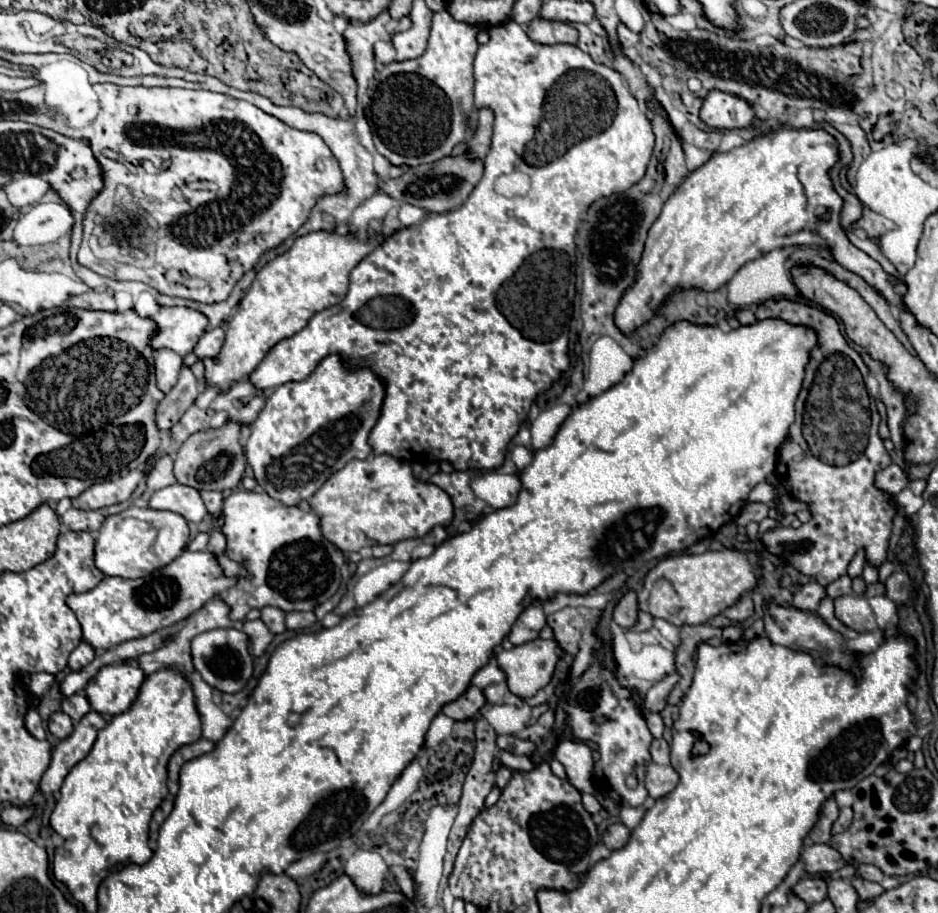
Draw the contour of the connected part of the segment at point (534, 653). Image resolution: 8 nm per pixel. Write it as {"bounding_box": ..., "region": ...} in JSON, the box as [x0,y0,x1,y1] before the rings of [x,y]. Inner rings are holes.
{"bounding_box":[495,639,565,699],"region":[[[535,639],[523,647],[513,647],[511,651],[499,649],[495,659],[499,667],[507,671],[507,685],[511,691],[521,699],[527,699],[551,681],[563,655],[565,651],[555,639]]]}

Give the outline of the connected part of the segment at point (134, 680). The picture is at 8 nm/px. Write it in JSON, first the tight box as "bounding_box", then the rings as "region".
{"bounding_box":[85,663,145,715],"region":[[[113,663],[99,669],[87,683],[85,695],[93,711],[101,715],[119,715],[135,701],[145,673],[137,665]]]}

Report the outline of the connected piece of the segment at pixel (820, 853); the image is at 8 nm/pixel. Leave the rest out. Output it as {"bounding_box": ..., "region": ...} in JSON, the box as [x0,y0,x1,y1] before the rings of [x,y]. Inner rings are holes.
{"bounding_box":[801,845,845,875],"region":[[[811,845],[811,847],[803,849],[801,861],[805,863],[805,871],[809,875],[833,873],[833,871],[845,867],[845,859],[831,845]]]}

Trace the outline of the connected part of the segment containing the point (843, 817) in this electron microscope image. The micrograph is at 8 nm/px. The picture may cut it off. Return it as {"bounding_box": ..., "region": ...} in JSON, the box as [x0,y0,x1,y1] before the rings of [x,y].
{"bounding_box":[833,807,853,833],"region":[[[841,807],[839,819],[837,819],[835,825],[833,825],[833,833],[841,833],[841,831],[845,831],[845,829],[851,825],[851,821],[853,821],[852,808]]]}

